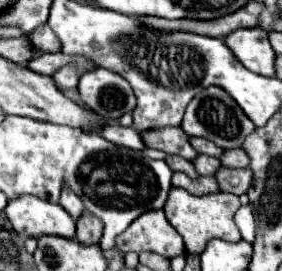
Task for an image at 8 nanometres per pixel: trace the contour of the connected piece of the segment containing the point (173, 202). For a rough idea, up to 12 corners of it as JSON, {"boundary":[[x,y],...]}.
{"boundary":[[173,186],[163,206],[189,254],[211,238],[237,242],[239,196],[191,196]]}

